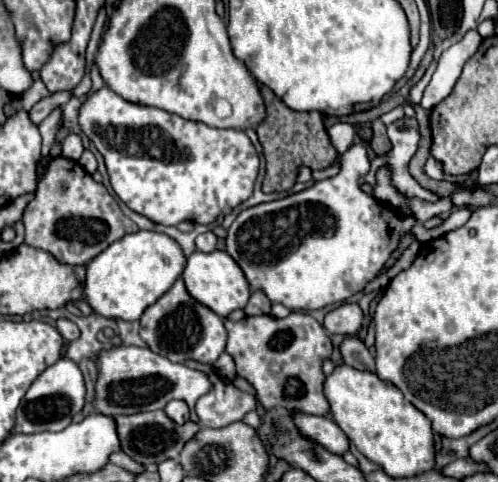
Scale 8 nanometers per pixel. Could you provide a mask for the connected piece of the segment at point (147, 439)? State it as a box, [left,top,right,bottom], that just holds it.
[114,410,200,466]

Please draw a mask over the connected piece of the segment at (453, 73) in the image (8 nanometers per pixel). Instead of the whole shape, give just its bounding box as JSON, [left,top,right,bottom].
[420,30,482,110]

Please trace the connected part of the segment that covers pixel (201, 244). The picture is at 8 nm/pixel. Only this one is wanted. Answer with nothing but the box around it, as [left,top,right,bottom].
[196,232,218,252]

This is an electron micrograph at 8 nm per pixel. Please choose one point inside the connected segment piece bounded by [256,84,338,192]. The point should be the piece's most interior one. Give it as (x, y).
(290, 139)

